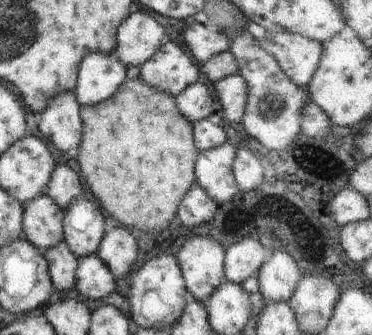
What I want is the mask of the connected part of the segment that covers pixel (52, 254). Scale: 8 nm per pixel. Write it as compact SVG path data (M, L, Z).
M64 240L43 252L43 256L48 262L49 276L57 290L67 292L76 288L75 273L78 258L71 252Z

